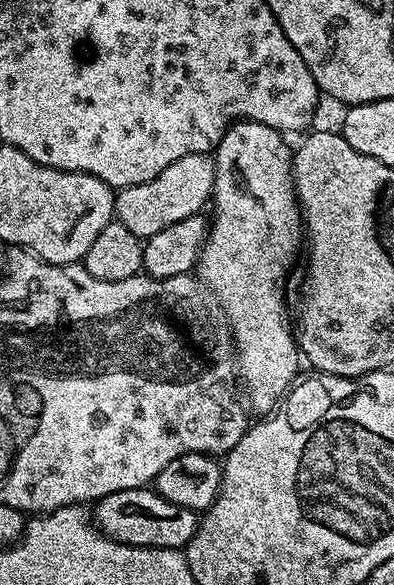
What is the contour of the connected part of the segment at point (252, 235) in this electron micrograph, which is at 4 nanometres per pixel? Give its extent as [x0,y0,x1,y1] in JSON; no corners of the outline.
[195,121,303,415]

